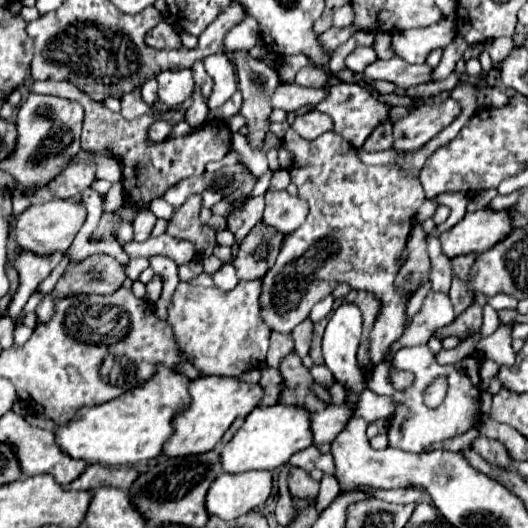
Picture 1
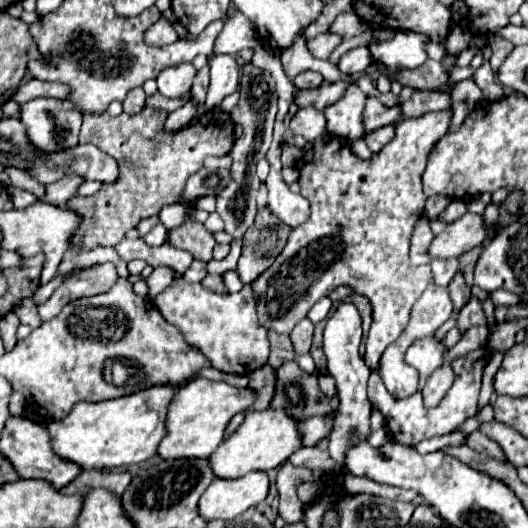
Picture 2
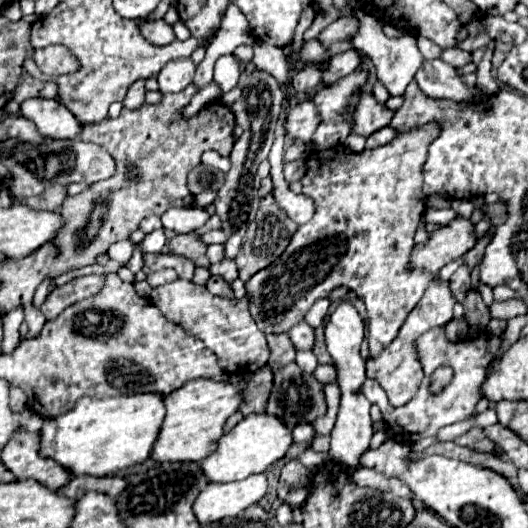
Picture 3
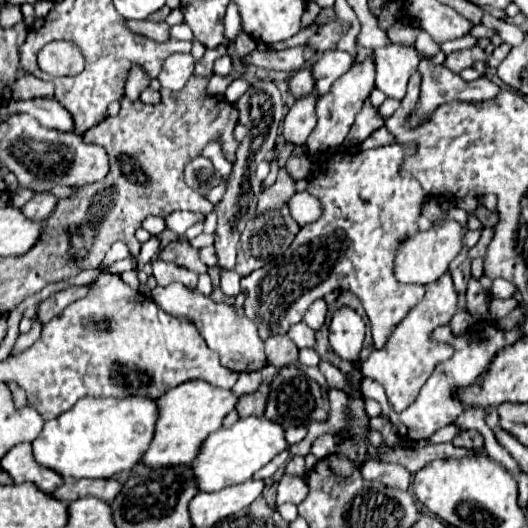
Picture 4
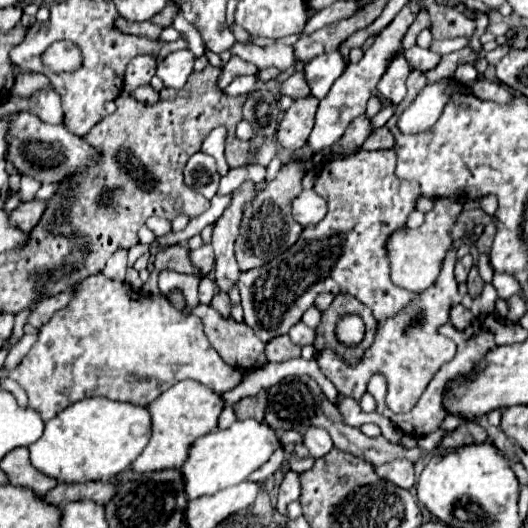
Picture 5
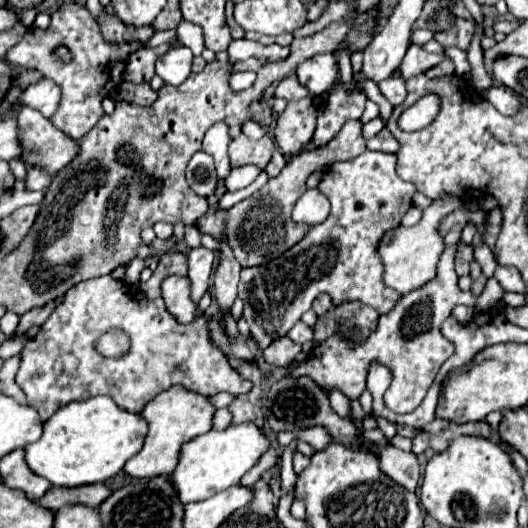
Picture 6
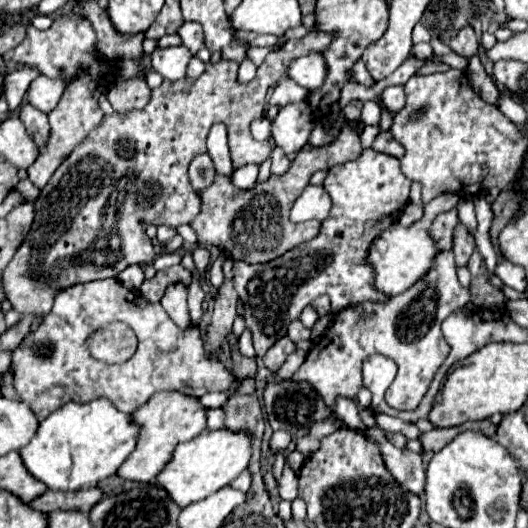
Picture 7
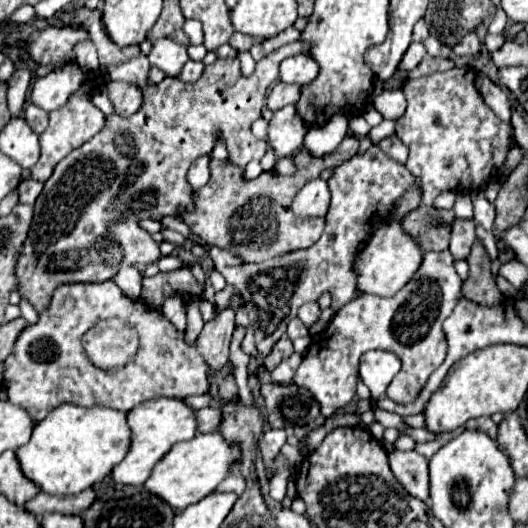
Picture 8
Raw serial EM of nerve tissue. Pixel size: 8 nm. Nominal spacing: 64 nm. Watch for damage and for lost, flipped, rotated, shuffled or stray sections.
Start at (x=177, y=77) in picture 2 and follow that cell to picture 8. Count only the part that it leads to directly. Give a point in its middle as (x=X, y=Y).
(x=171, y=57)

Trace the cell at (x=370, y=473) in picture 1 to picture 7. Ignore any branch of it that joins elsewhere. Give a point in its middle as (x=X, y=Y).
(x=474, y=487)

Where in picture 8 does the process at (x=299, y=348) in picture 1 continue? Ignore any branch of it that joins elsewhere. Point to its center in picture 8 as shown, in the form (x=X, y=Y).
(x=295, y=327)

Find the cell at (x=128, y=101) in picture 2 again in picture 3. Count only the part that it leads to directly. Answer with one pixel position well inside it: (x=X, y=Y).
(x=135, y=97)

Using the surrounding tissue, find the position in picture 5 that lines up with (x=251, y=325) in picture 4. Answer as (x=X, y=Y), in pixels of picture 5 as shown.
(x=251, y=325)

